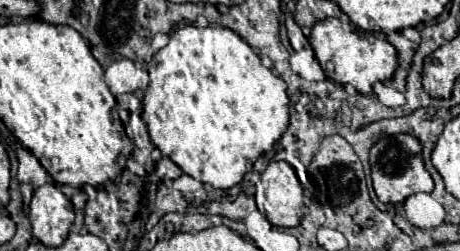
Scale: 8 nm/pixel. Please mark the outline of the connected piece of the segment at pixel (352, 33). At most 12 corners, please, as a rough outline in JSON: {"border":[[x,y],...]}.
{"border":[[341,18],[309,42],[327,78],[371,94],[399,66],[397,50]]}

